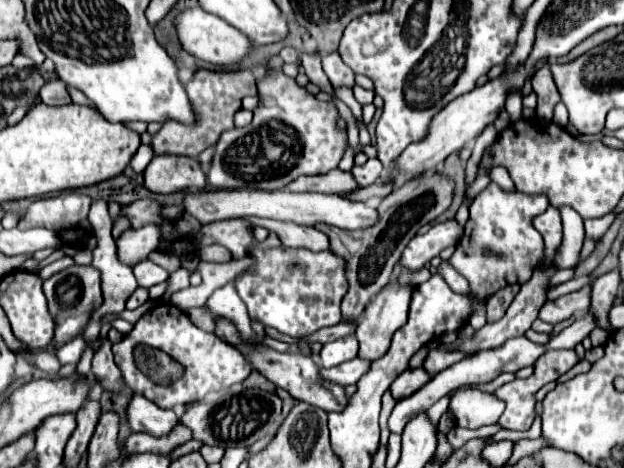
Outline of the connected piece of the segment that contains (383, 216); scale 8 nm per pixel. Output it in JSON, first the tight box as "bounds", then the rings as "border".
{"bounds":[316,173,454,319],"border":[[[438,173],[430,177],[418,177],[404,183],[400,189],[386,195],[378,211],[378,223],[372,227],[360,229],[360,233],[344,233],[332,225],[316,225],[316,229],[324,231],[330,239],[330,251],[344,259],[346,263],[346,279],[348,279],[348,293],[342,299],[342,319],[358,319],[368,305],[368,301],[380,293],[380,289],[390,281],[394,265],[400,261],[402,251],[406,249],[408,241],[416,235],[416,231],[434,221],[440,213],[444,213],[452,201],[454,185],[448,177]]]}

